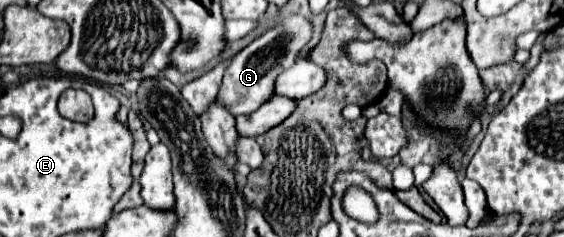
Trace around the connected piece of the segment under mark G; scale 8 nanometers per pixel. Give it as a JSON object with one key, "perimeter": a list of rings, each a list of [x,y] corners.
{"perimeter":[[[290,17],[290,19],[284,19],[278,27],[260,35],[256,41],[252,41],[240,53],[236,53],[224,73],[224,81],[222,81],[222,87],[218,93],[220,101],[230,109],[230,113],[232,115],[248,115],[248,113],[256,111],[266,99],[270,99],[272,89],[274,89],[274,79],[284,69],[294,65],[300,49],[306,45],[310,35],[312,35],[312,27],[306,19]]]}

